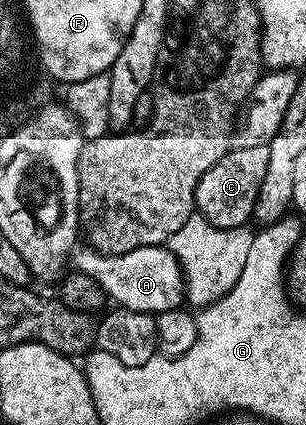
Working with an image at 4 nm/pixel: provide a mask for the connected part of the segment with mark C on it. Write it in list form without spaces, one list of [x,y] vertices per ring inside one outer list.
[[[269,145],[230,148],[198,182],[195,190],[196,210],[215,228],[244,226],[254,214],[256,198],[268,167]]]

